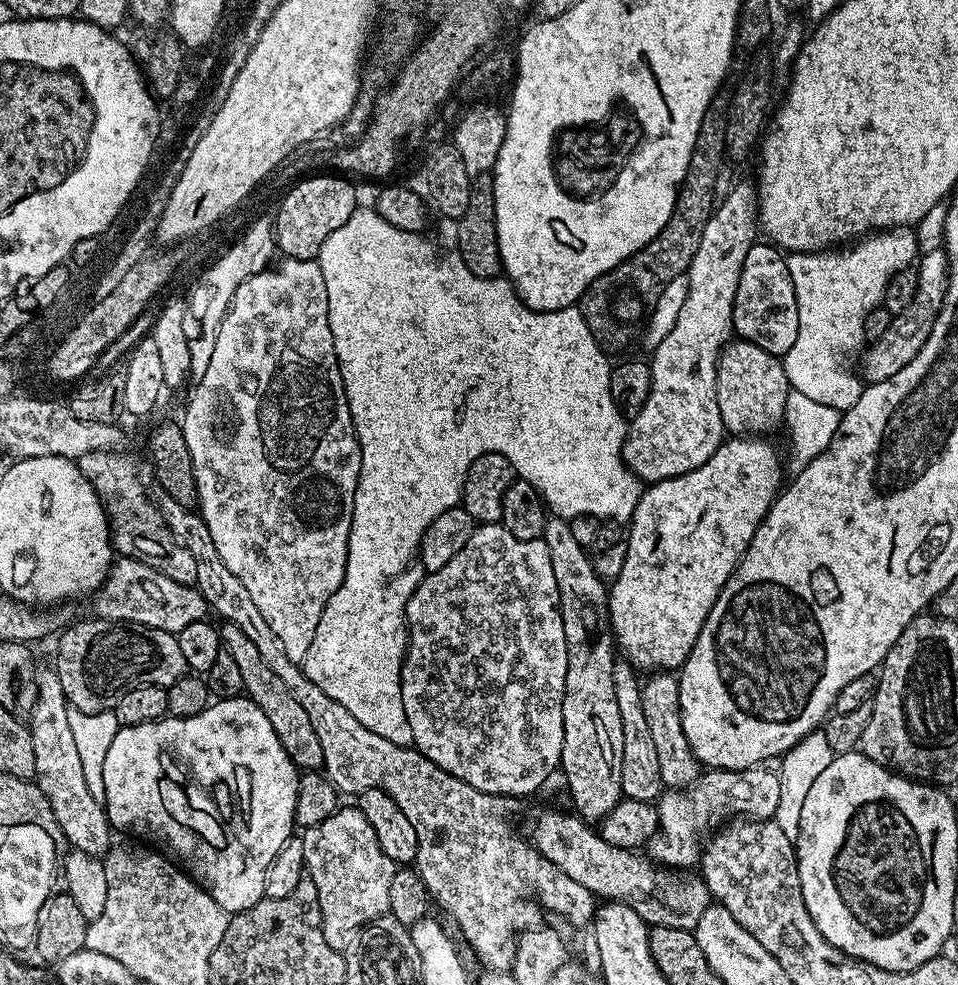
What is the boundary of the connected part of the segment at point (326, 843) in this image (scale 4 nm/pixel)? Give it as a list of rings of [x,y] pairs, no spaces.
[[[356,806],[337,808],[330,818],[326,818],[326,822],[303,829],[302,839],[306,874],[318,889],[322,934],[326,934],[326,942],[330,942],[332,948],[347,949],[364,925],[387,913],[390,878],[394,878],[398,866],[382,854],[374,829]]]

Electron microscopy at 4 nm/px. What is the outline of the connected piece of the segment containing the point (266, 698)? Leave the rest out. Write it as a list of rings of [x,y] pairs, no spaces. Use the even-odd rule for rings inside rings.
[[[225,621],[220,627],[220,638],[224,650],[234,658],[238,664],[238,670],[241,671],[243,682],[243,693],[250,700],[258,705],[259,709],[266,715],[270,721],[270,726],[278,734],[279,742],[286,750],[288,757],[298,768],[307,771],[317,771],[324,765],[322,746],[319,745],[318,734],[311,725],[310,717],[306,710],[299,705],[294,694],[290,693],[290,688],[286,686],[282,678],[272,671],[270,666],[262,659],[262,654],[255,648],[254,642],[238,626]]]

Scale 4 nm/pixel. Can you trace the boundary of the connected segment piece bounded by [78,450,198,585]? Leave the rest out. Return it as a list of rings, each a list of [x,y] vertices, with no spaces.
[[[90,450],[82,454],[78,461],[82,474],[94,486],[98,498],[102,502],[105,512],[108,514],[110,521],[110,531],[112,533],[113,549],[121,557],[136,559],[138,563],[144,563],[146,566],[153,567],[154,570],[160,571],[167,578],[172,578],[174,582],[195,585],[198,578],[198,562],[194,562],[194,554],[190,550],[181,548],[171,530],[166,526],[164,516],[160,512],[160,505],[155,499],[148,497],[148,492],[144,489],[144,484],[140,481],[140,472],[136,469],[136,464],[128,456],[120,456],[119,451],[113,450]]]

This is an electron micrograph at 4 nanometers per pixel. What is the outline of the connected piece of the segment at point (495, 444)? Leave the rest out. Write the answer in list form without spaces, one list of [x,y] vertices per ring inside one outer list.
[[[364,206],[357,207],[354,214],[350,214],[350,218],[346,218],[346,222],[342,222],[342,226],[338,226],[338,230],[334,230],[334,234],[330,234],[330,238],[326,238],[326,242],[322,242],[320,247],[320,255],[318,263],[322,270],[322,278],[326,278],[326,294],[328,295],[328,321],[330,322],[330,334],[334,338],[334,354],[338,358],[338,366],[342,374],[342,382],[344,383],[344,393],[348,399],[350,406],[350,414],[352,415],[352,425],[356,431],[356,437],[360,443],[360,477],[358,478],[358,486],[354,494],[354,506],[352,507],[352,525],[350,526],[350,538],[348,539],[348,561],[346,562],[346,574],[342,586],[338,586],[338,590],[334,590],[334,594],[330,598],[330,602],[326,602],[326,606],[322,610],[322,618],[318,618],[318,630],[314,634],[314,642],[310,642],[310,650],[306,650],[306,658],[302,662],[302,667],[306,678],[310,678],[310,682],[314,682],[314,686],[318,686],[318,690],[322,690],[326,694],[330,694],[330,698],[334,698],[334,702],[342,702],[342,706],[346,706],[346,710],[350,710],[350,714],[354,714],[354,718],[358,718],[358,722],[362,722],[362,726],[366,726],[366,730],[374,730],[382,738],[386,738],[390,742],[406,746],[411,743],[412,735],[410,734],[410,722],[406,722],[406,710],[400,706],[400,695],[402,694],[402,686],[400,685],[400,671],[404,665],[404,653],[408,643],[408,630],[406,627],[406,605],[410,597],[414,594],[414,590],[424,579],[426,573],[424,567],[420,565],[420,539],[422,534],[426,534],[426,526],[430,526],[430,522],[434,522],[434,518],[438,518],[438,514],[442,514],[446,510],[457,507],[461,503],[460,495],[464,489],[466,482],[466,474],[470,470],[470,466],[474,466],[474,462],[478,462],[478,458],[482,458],[482,454],[490,454],[491,452],[501,452],[512,464],[513,473],[519,479],[530,482],[530,486],[534,486],[539,492],[541,500],[545,505],[551,508],[551,511],[564,520],[573,520],[575,516],[594,516],[597,520],[618,520],[621,522],[631,521],[634,510],[640,501],[642,491],[642,481],[624,465],[624,440],[628,436],[628,424],[626,417],[618,410],[618,406],[614,402],[614,398],[610,398],[610,374],[612,373],[613,365],[608,364],[610,359],[609,353],[600,347],[600,343],[594,338],[594,334],[590,330],[590,326],[586,322],[586,318],[581,314],[579,307],[573,306],[563,308],[562,310],[554,310],[553,312],[532,312],[520,300],[519,294],[516,292],[516,287],[512,285],[507,278],[497,278],[494,280],[483,280],[474,274],[470,274],[470,270],[466,266],[466,262],[462,262],[459,254],[452,256],[439,256],[436,253],[436,248],[428,240],[423,240],[425,237],[418,232],[407,232],[406,230],[398,230],[398,226],[390,226],[390,222],[386,222],[386,218],[382,218],[376,213],[375,207]]]

